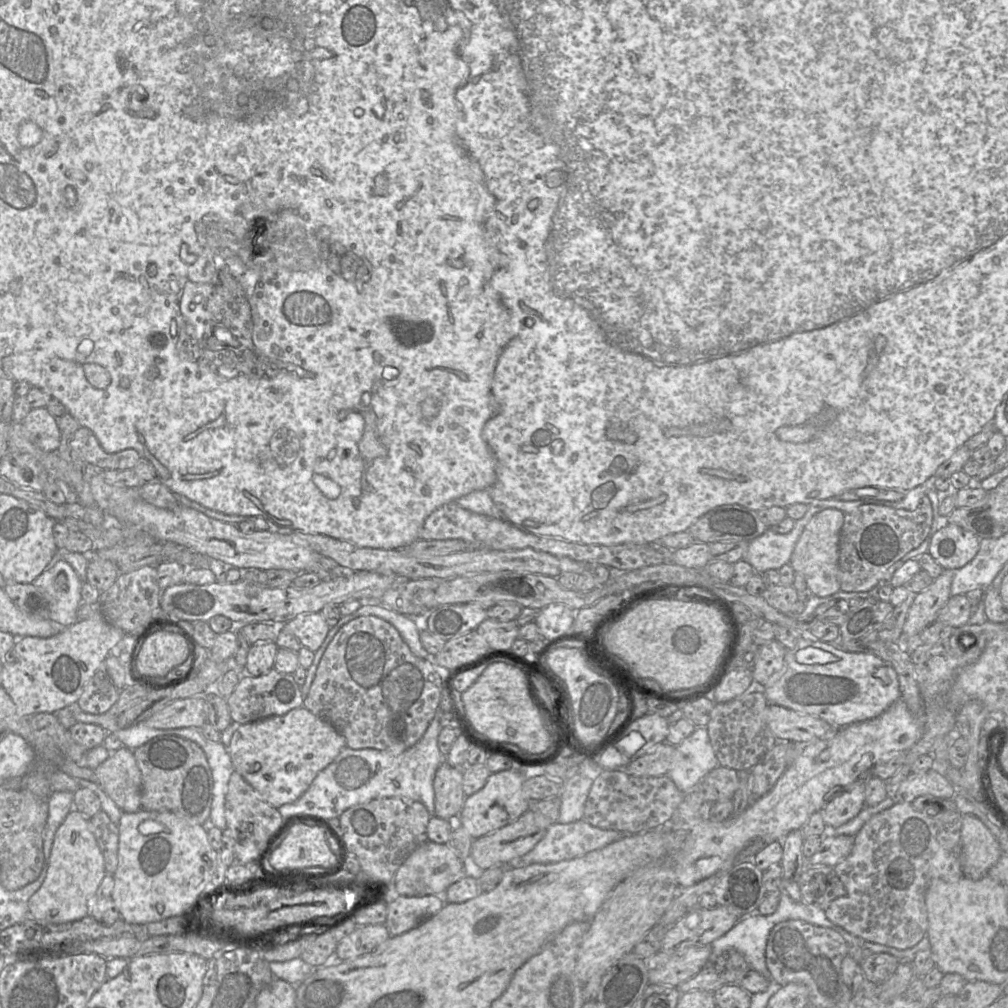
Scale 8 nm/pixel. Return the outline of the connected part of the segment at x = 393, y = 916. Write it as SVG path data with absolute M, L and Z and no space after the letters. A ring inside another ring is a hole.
M436 895L399 896L387 904L385 925L391 936L401 935L421 925L443 907L444 903Z

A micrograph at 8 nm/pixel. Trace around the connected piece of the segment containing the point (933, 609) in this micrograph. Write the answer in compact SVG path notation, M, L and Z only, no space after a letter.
M944 569L927 589L916 595L903 626L903 638L919 634L936 621L939 611L951 597L954 573L954 570Z

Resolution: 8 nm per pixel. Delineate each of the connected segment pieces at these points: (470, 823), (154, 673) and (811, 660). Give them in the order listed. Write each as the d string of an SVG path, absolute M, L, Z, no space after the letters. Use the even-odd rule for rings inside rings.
M516 769L491 773L482 789L466 797L459 823L477 839L516 821L529 809L530 799L524 793L524 781L525 777Z
M173 628L158 631L139 639L133 652L132 665L136 673L147 679L168 675L173 668L189 660L185 639Z
M809 635L800 638L795 647L786 649L784 669L774 673L765 687L757 688L764 691L769 704L815 716L837 727L876 718L901 698L898 676L890 663L873 654L844 651L836 643L822 642Z

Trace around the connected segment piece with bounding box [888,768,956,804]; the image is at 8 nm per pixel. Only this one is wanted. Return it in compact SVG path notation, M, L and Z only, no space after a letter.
M931 768L925 772L910 773L903 780L896 792L889 791L889 797L896 803L912 803L921 795L932 795L940 798L954 798L956 788L951 781Z

